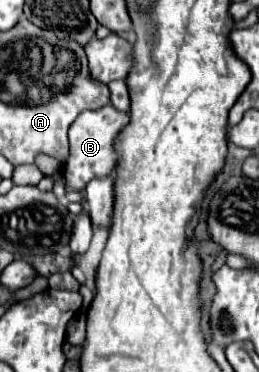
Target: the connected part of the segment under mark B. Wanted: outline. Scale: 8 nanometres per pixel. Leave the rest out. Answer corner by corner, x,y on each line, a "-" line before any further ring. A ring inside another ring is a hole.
112,105
78,115
78,119
70,125
70,131
68,131
70,155
66,159
66,165
62,167
62,173
66,179
66,191
84,191
88,181
96,177
108,177
112,173
116,165
116,153
112,147
114,137
128,125
128,121
130,121
128,113
116,111

